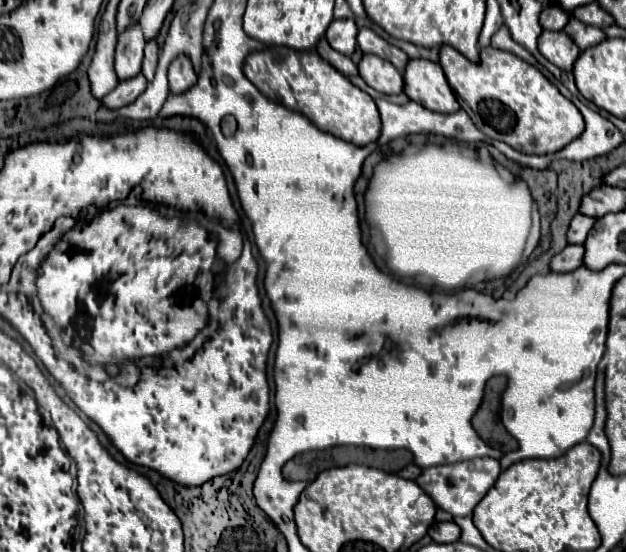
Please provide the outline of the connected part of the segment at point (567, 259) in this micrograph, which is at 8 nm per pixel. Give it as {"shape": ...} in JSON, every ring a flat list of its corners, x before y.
{"shape":[[570,244,550,260,550,270,552,272,572,272,582,266,582,256,584,256,584,248]]}

